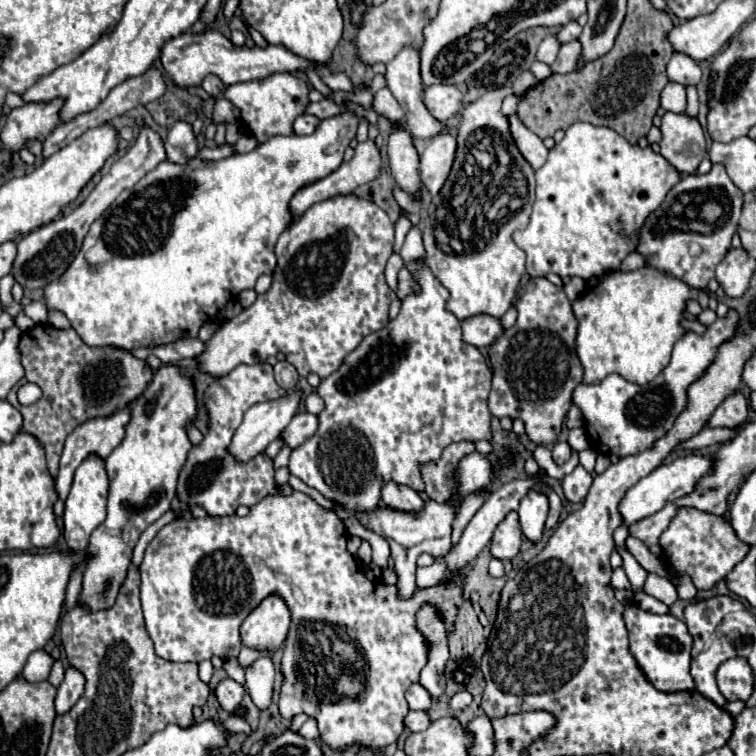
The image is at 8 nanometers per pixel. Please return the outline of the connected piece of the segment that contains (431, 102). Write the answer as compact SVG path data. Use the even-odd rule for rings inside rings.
M432 84L424 88L424 104L434 118L446 122L462 108L462 94L454 84Z

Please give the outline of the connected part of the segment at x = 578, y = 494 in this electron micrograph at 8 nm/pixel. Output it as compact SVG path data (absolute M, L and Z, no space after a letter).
M576 466L570 474L564 476L562 480L562 488L564 488L564 494L570 502L582 502L584 496L588 494L592 486L592 476L582 468L582 466Z

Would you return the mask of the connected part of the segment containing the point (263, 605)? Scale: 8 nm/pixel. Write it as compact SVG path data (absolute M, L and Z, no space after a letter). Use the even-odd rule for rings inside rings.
M270 594L242 622L242 644L250 648L268 648L270 652L276 652L278 648L282 648L286 640L290 620L290 610L284 598L278 594Z

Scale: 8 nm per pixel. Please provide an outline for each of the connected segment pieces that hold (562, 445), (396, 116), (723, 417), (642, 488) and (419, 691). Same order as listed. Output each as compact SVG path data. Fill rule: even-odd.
M558 442L558 444L552 448L552 458L554 458L554 462L556 462L558 466L562 466L562 464L570 458L570 454L572 454L572 450L570 450L570 446L568 446L566 442Z
M382 88L374 94L374 110L384 118L388 118L390 122L400 122L404 118L402 108L396 104L396 98L388 88Z
M740 392L728 396L710 416L710 426L720 428L738 428L746 422L746 410L748 410L748 398L744 398Z
M684 456L684 458L676 458L668 464L660 464L658 468L654 468L648 476L644 476L642 480L638 480L620 500L618 504L618 512L622 518L622 526L630 526L646 516L656 514L660 508L664 508L664 504L692 492L692 488L696 486L696 480L700 480L700 476L704 476L706 472L710 472L712 460L710 456Z
M412 684L406 692L406 702L408 702L410 710L428 710L432 704L432 698L424 686Z

